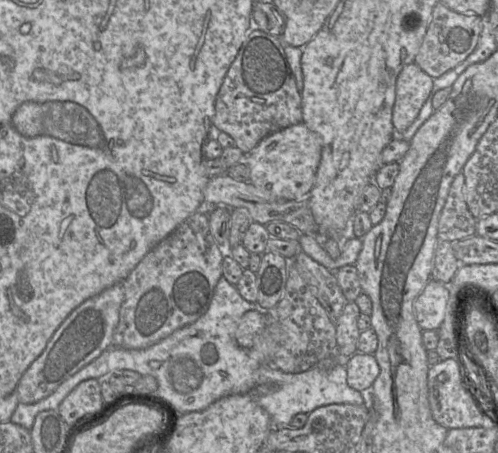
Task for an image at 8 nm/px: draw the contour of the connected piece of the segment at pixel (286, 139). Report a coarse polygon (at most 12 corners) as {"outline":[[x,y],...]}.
{"outline":[[303,122],[248,154],[267,200],[300,201],[314,185],[320,136]]}

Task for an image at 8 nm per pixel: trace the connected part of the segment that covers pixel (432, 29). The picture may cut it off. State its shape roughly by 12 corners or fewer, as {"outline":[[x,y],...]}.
{"outline":[[438,2],[415,63],[432,78],[477,47],[477,14]]}

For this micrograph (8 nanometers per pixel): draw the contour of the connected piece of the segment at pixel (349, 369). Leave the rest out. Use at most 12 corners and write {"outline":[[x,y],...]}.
{"outline":[[374,355],[344,360],[348,385],[369,393],[380,371]]}

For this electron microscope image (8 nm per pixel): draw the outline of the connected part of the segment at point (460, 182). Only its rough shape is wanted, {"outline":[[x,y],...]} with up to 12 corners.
{"outline":[[458,173],[438,222],[438,237],[456,242],[476,234],[477,219]]}

